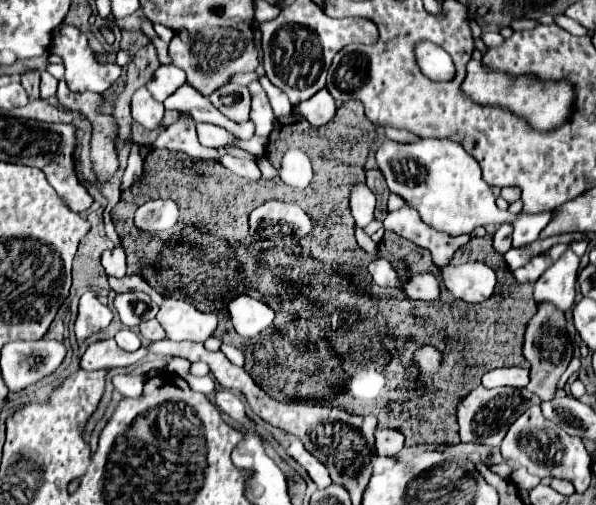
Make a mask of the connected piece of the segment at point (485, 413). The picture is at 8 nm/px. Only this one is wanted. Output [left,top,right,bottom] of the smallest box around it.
[457,385,529,447]

